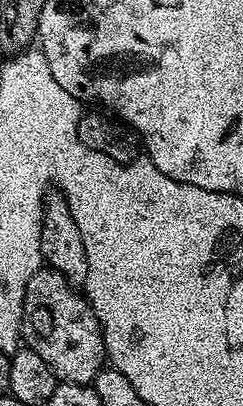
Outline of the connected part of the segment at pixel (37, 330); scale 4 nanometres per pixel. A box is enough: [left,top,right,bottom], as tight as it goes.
[21,268,105,384]

